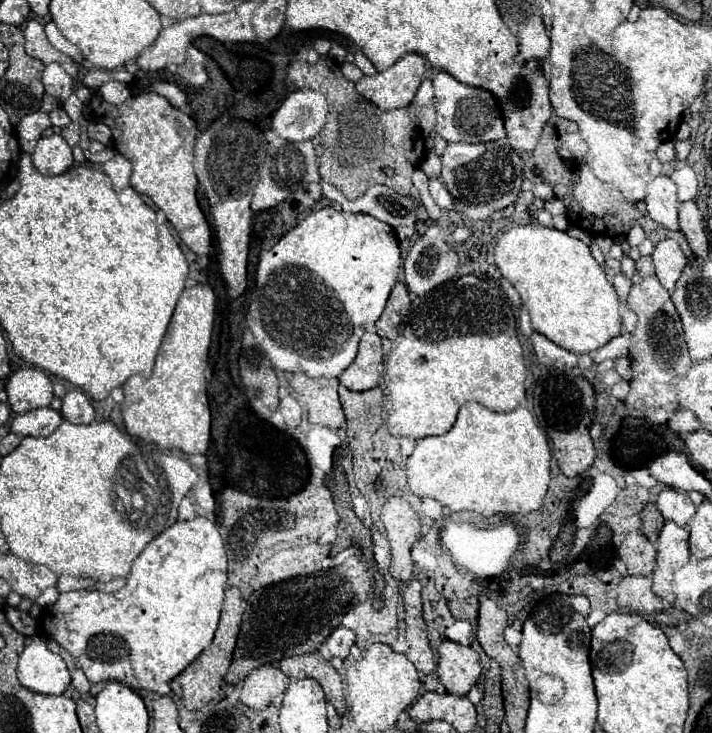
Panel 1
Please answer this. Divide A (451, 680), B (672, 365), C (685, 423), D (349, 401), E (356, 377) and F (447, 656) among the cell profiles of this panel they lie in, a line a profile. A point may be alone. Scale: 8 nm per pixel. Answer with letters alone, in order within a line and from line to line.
A F
B
C
D
E

